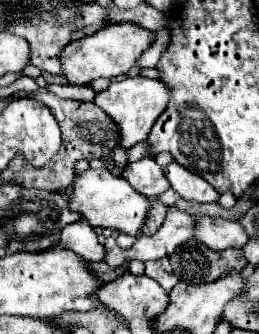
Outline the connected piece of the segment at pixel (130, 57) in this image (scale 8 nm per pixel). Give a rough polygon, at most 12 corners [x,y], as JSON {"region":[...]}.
{"region":[[107,25],[61,51],[69,85],[125,75],[153,31]]}

